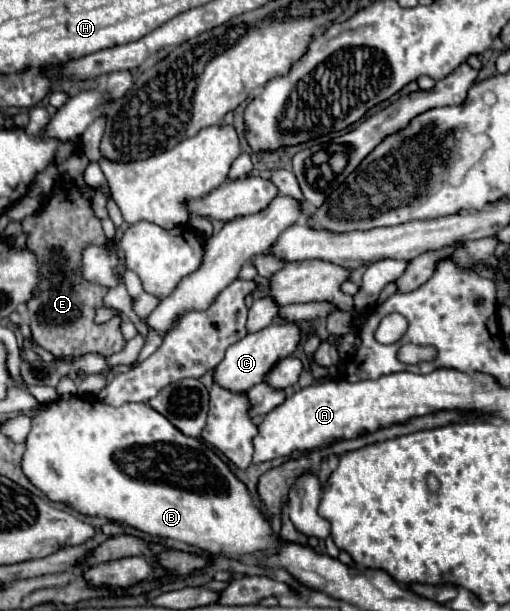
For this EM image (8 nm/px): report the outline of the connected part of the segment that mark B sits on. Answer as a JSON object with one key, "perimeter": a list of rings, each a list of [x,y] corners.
{"perimeter":[[[72,396],[70,400],[56,400],[50,402],[46,406],[46,410],[42,410],[34,420],[32,420],[32,430],[28,434],[26,440],[26,452],[22,458],[22,472],[26,474],[26,478],[38,488],[42,490],[52,502],[62,502],[68,504],[70,508],[74,508],[80,514],[86,516],[98,516],[98,518],[106,518],[112,522],[122,522],[128,526],[138,528],[144,534],[152,534],[152,536],[160,536],[160,538],[172,538],[172,540],[180,540],[192,546],[202,548],[208,554],[236,554],[236,556],[244,556],[244,554],[254,554],[258,556],[264,550],[270,550],[274,534],[270,528],[270,522],[266,520],[266,516],[262,514],[260,508],[256,508],[252,504],[252,498],[246,490],[246,486],[230,472],[230,468],[222,462],[222,458],[214,452],[212,446],[206,446],[206,442],[184,436],[178,428],[174,428],[162,414],[158,414],[154,408],[150,408],[148,404],[140,402],[140,404],[122,404],[120,408],[114,406],[106,406],[104,402],[96,400],[96,398],[78,398]]]}

